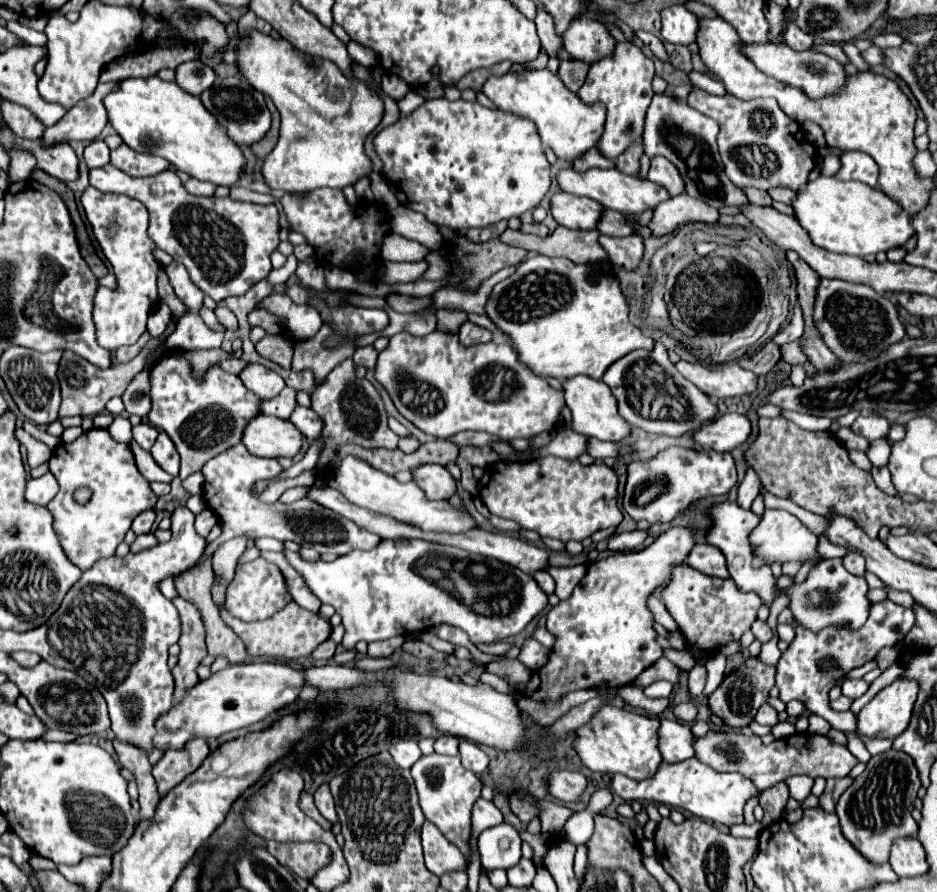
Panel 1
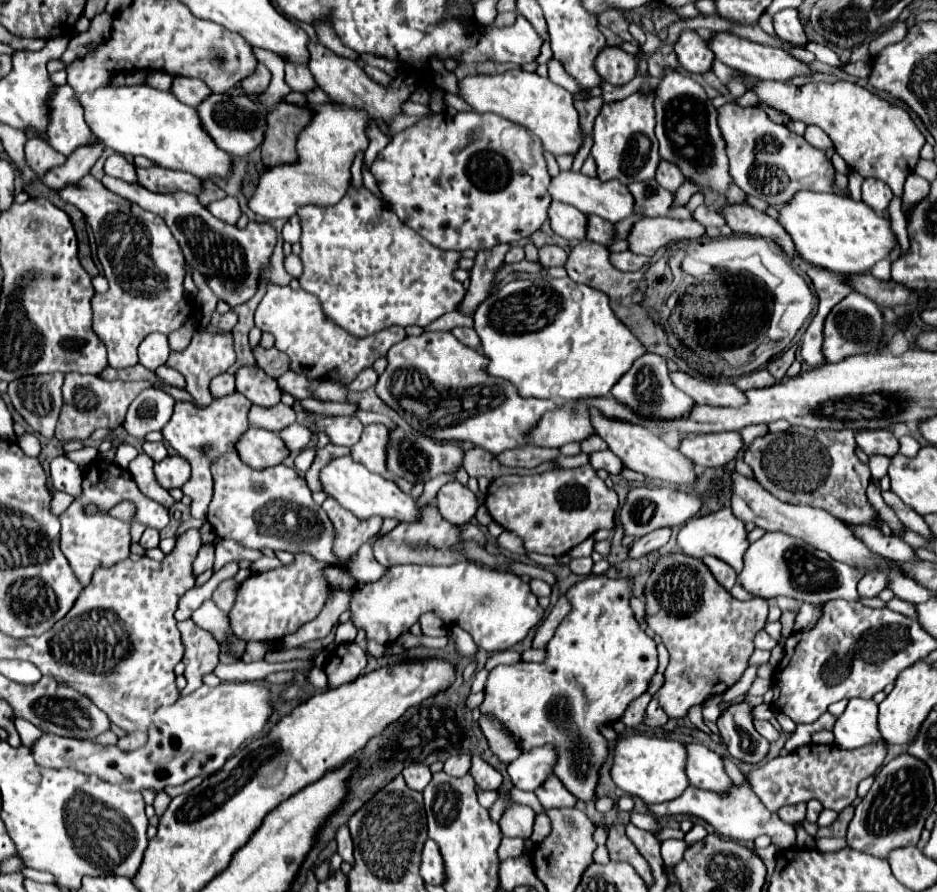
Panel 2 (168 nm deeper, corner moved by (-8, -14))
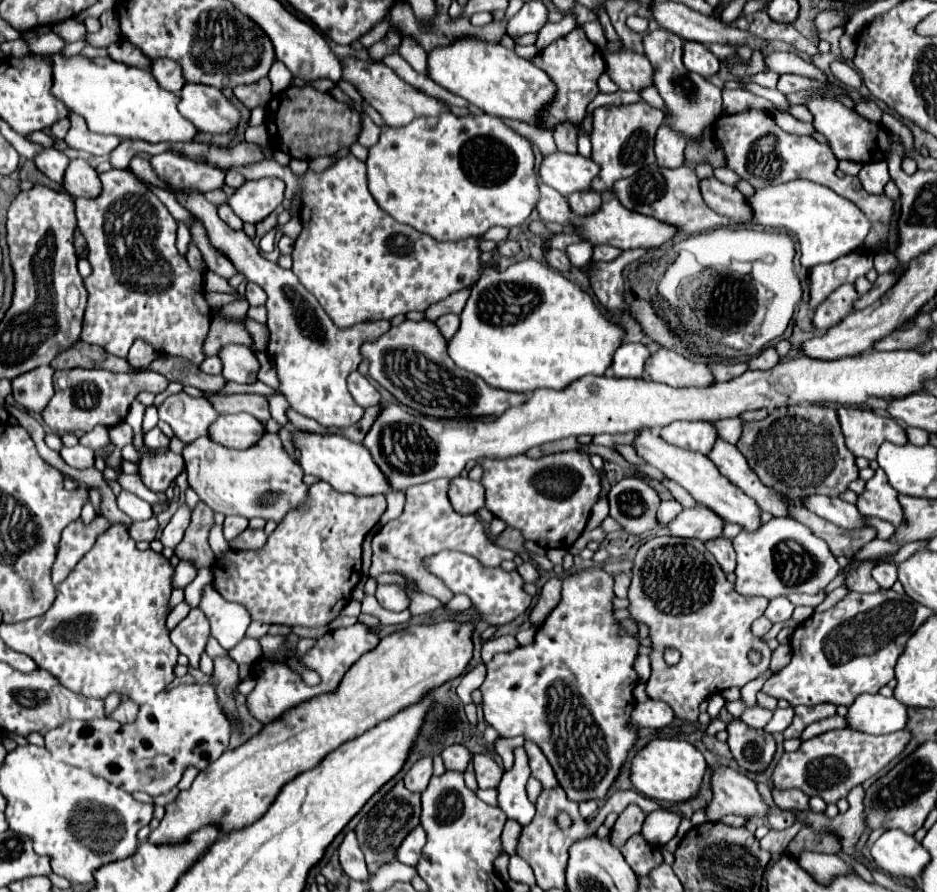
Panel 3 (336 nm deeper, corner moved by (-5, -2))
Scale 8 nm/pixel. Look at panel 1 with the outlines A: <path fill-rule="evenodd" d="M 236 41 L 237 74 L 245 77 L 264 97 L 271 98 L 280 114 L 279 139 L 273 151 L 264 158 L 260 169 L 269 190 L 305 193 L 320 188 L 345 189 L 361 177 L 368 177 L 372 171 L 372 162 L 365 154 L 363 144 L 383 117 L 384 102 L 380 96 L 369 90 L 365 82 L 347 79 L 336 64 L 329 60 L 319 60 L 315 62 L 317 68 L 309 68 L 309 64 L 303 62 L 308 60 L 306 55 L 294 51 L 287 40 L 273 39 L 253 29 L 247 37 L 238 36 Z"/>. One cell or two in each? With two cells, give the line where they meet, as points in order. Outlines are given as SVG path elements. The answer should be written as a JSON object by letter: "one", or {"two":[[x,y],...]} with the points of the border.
{"A":"one"}

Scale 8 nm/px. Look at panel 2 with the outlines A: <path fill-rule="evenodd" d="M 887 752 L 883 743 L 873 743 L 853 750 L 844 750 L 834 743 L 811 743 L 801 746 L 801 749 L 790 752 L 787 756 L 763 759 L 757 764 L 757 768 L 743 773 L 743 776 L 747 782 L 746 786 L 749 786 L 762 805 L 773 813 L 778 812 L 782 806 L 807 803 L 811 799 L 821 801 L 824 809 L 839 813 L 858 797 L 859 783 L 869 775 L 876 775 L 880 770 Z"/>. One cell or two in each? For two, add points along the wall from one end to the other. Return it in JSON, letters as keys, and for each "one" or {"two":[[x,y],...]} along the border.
{"A":"one"}

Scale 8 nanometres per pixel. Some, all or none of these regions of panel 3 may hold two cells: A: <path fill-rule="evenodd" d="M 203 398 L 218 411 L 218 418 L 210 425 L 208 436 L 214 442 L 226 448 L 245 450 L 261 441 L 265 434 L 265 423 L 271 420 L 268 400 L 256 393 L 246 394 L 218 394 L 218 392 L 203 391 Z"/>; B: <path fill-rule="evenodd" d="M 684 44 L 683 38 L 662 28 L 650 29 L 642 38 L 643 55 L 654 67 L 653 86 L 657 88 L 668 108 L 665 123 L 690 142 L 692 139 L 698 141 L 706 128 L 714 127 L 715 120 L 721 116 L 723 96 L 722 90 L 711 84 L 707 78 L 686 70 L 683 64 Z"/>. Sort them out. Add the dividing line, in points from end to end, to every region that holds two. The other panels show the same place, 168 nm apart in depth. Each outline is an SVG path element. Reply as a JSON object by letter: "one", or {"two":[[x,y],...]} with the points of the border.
{"A":{"two":[[219,415],[247,412],[264,423]]},"B":"one"}

